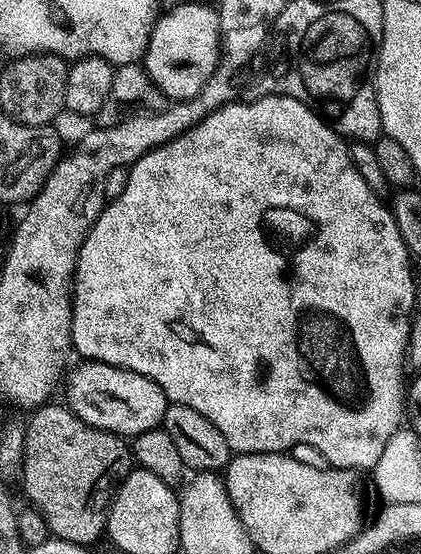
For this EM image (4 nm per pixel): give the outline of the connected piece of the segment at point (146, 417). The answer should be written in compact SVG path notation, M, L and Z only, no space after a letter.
M83 360L69 370L64 381L65 404L84 423L120 437L133 439L139 433L157 429L168 404L164 391L152 379L131 369L121 369L103 361Z

